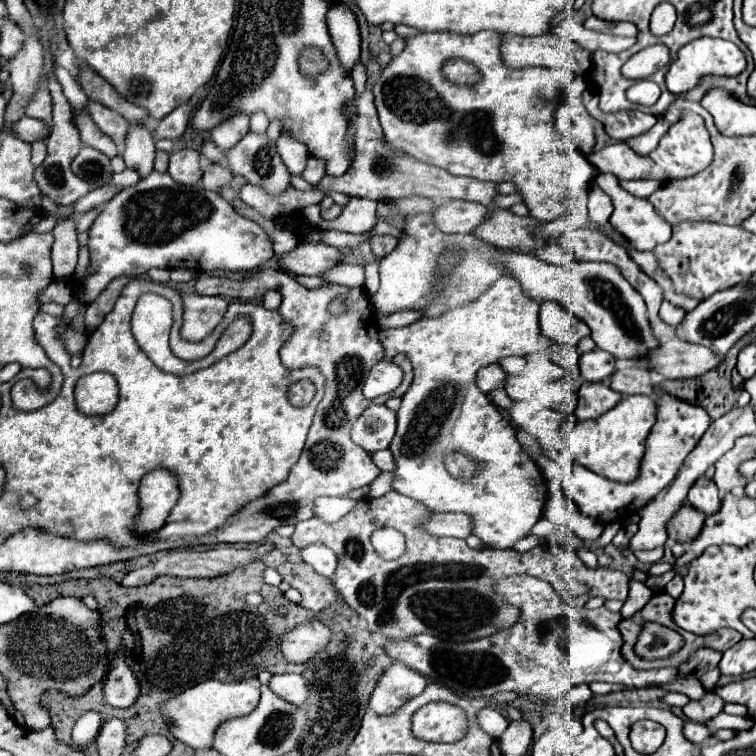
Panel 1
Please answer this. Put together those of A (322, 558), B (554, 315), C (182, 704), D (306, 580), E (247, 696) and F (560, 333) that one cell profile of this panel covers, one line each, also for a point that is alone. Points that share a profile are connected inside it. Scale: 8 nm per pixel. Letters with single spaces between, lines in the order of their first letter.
A
B F
C E
D

